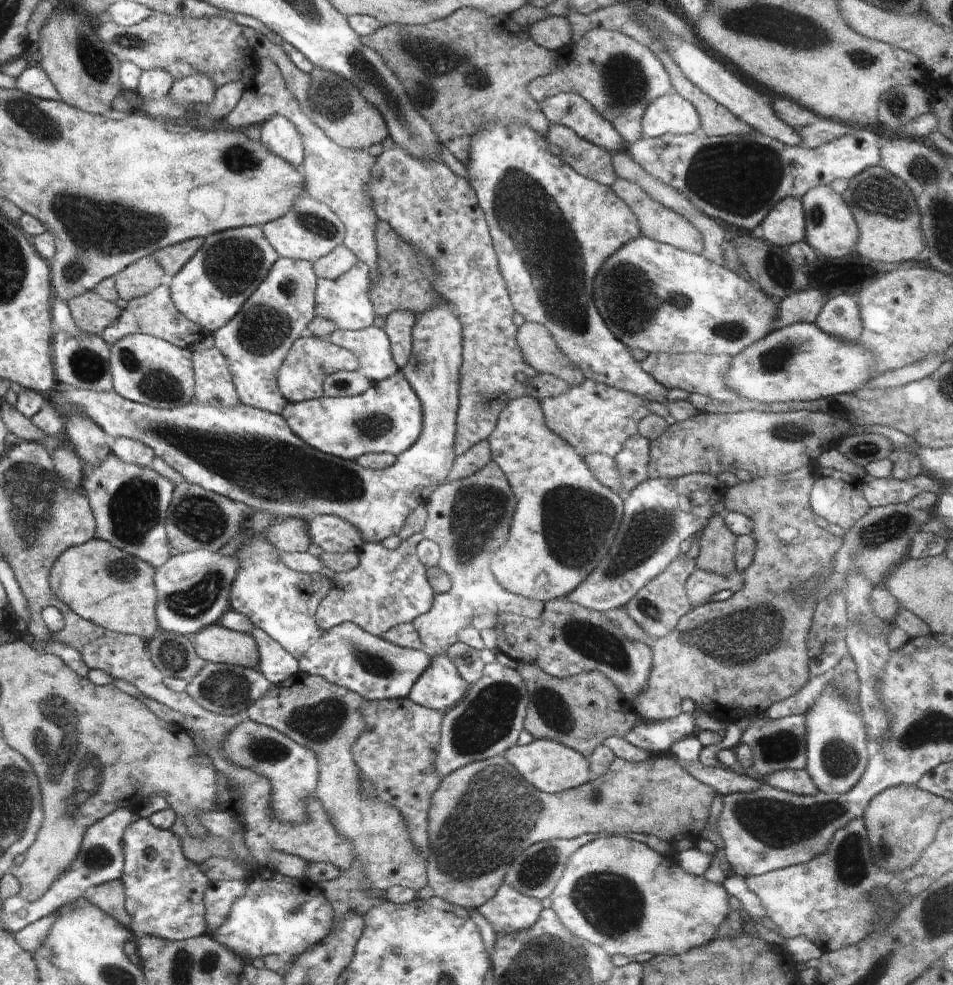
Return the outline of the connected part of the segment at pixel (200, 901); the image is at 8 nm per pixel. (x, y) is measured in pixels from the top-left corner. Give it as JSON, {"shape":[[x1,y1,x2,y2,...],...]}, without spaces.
{"shape":[[141,817,125,830,124,848,125,866,121,879,125,882,126,894,129,895,129,901,126,902,126,910,129,910,129,913,133,916,133,925,128,927,129,930,132,931,136,937,150,935,163,938,167,941,182,941,188,938,196,938,198,936,206,935,208,932,205,921,206,910,204,908,204,892,206,892,206,888,208,888,210,880,207,878,204,872,200,870,200,864,186,860,186,856,184,856,184,852,182,852,182,842,180,842,180,838,178,838,176,834,172,834,172,830,160,830,155,826,152,826,152,824,150,824,150,820,148,820,148,817]]}

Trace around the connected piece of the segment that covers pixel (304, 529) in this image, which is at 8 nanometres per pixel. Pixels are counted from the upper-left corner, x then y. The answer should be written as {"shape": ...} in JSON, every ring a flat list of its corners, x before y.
{"shape":[[286,518,282,522,271,522,263,532,264,538,278,551,287,553,306,553,312,543,308,532,309,520]]}

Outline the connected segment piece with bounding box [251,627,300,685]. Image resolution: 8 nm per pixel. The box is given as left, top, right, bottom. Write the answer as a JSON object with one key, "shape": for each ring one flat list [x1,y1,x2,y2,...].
{"shape":[[254,627,251,636,256,640,256,646,258,646,257,671,270,684,279,684,300,672,295,658,287,650,284,650,274,638,268,636,264,630]]}

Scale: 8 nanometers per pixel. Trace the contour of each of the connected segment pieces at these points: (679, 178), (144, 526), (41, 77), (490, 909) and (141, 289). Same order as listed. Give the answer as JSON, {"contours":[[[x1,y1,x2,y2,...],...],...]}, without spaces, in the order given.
{"contours":[[[700,130,680,135,666,133,652,138,642,136,634,144,627,146,626,151,644,172,664,182,666,186,678,190,694,208,706,216,721,221,725,226,739,232,756,233,767,212,782,199,786,197,801,199,811,188,830,185,840,178,848,180,854,174,862,172,864,168,878,164,878,146,882,146,884,140,886,140,884,136,876,136,874,132,856,130,830,144,808,149,802,146,783,145,756,131,752,134,709,137]],[[112,453,98,466,84,463,85,478,81,492,89,499,96,518,96,536,113,543,120,550,160,568,170,555,166,532,166,513,172,500,175,484,154,469,126,464]],[[30,63,28,68,15,78,14,84,16,89,25,91,34,97,61,100,57,87,54,86,49,75,38,64]],[[503,883,488,902,478,907,478,912,490,920,495,934,506,936,534,926,542,909,541,901,524,896]],[[150,255,118,273,115,276,115,286,119,296,129,301,152,292,158,286,169,285,171,280,172,277,166,276,153,255]]]}

